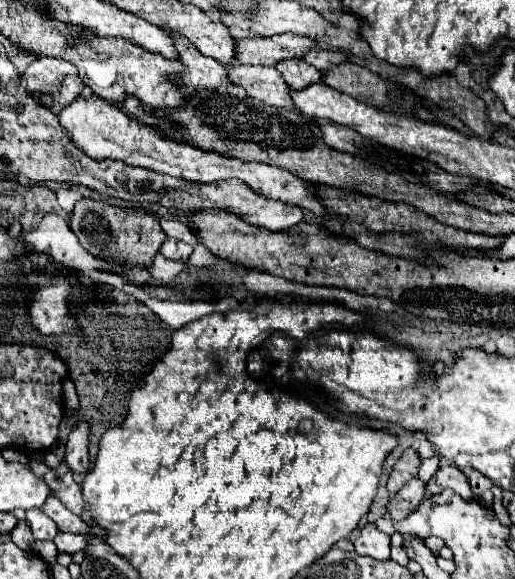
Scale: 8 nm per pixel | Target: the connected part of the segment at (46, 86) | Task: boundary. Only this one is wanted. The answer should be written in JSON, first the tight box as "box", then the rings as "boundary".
{"box":[23,57,83,113],"boundary":[[[53,57],[35,59],[25,69],[23,81],[27,91],[39,95],[39,103],[47,105],[55,113],[61,111],[61,105],[69,105],[69,101],[73,101],[83,89],[77,69],[71,63]]]}

